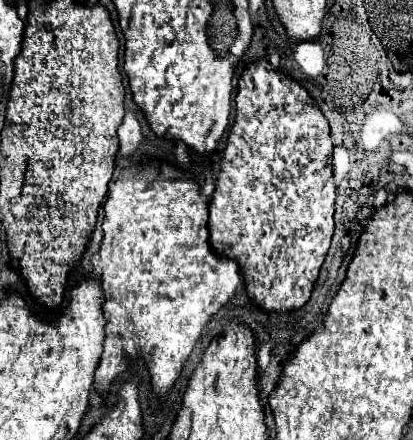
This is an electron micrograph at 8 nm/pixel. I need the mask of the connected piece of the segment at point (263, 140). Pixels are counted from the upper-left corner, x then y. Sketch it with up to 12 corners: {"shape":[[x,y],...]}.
{"shape":[[259,59],[209,203],[265,311],[301,307],[333,237],[329,123]]}

